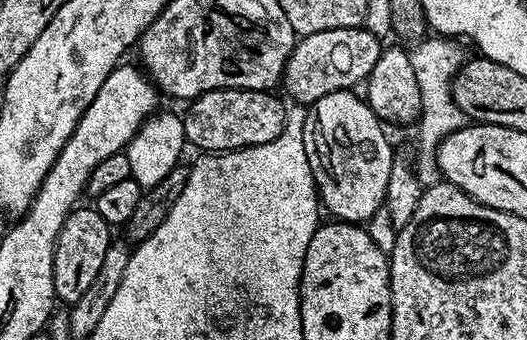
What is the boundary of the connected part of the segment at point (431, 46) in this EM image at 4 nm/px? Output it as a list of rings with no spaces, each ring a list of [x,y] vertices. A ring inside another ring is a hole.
[[[432,38],[436,40],[424,40],[414,48],[409,49],[409,58],[420,88],[422,98],[421,115],[418,121],[420,128],[420,148],[418,150],[418,162],[415,161],[416,176],[420,178],[421,189],[439,183],[439,169],[436,166],[436,151],[441,141],[462,126],[462,113],[453,102],[451,82],[464,62],[461,52],[456,48],[455,41],[448,38]]]

